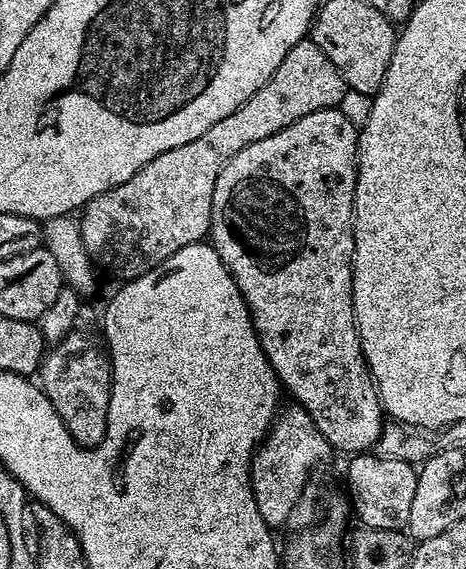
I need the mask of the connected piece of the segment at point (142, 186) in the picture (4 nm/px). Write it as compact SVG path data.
M305 40L296 44L286 54L286 60L278 64L274 76L230 116L222 116L218 124L210 124L198 140L154 156L126 184L118 184L84 205L78 221L82 244L86 244L93 263L119 280L131 280L158 268L174 252L205 241L212 228L214 188L222 168L242 148L250 148L250 144L282 132L311 113L339 107L345 89L345 75L316 42Z

